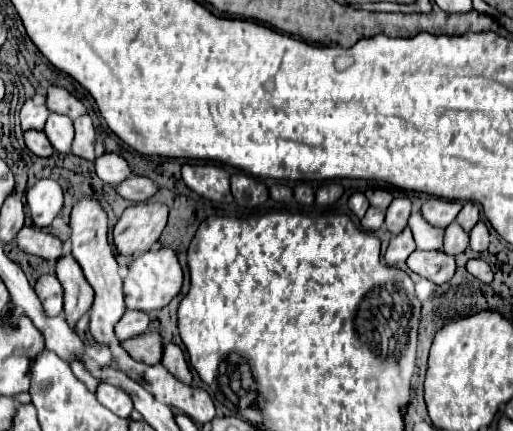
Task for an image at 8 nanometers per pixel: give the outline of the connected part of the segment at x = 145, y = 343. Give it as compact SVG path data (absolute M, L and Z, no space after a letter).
M147 332L139 338L131 338L125 344L121 344L135 360L143 360L149 364L161 364L165 342L159 332Z

